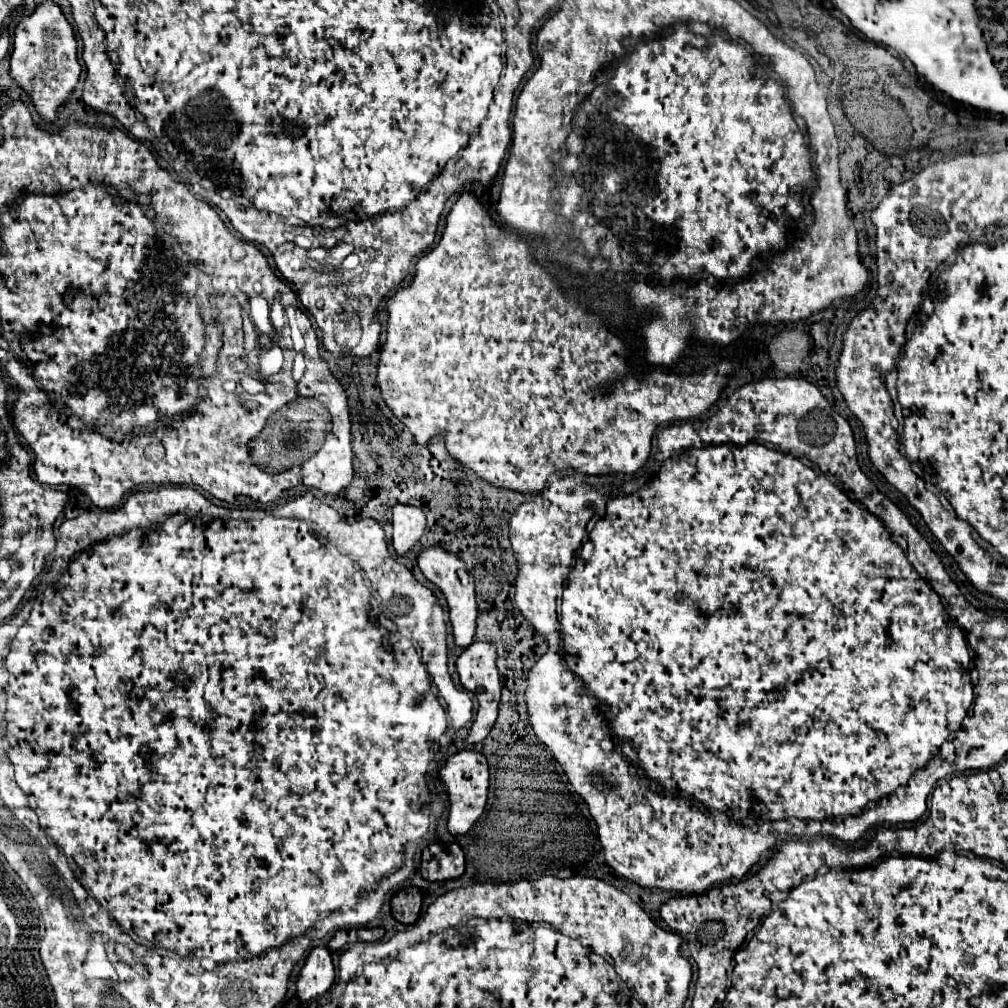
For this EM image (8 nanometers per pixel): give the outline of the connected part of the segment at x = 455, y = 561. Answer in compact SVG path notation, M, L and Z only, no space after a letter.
M439 545L427 547L423 551L417 553L417 565L423 571L423 575L435 583L441 593L447 599L449 605L449 615L451 615L451 627L453 627L453 635L455 635L455 643L459 647L469 647L473 643L473 635L475 635L475 619L477 619L477 599L475 599L475 580L467 571L465 563L461 557L457 557L455 553L445 551Z

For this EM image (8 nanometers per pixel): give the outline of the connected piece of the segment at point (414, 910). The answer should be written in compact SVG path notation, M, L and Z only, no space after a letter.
M407 887L401 889L393 901L391 901L391 911L393 917L405 925L411 925L419 919L421 913L421 901L423 901L423 893L417 887Z

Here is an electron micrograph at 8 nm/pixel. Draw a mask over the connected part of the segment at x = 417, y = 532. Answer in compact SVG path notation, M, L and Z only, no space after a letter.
M415 505L393 507L393 547L397 553L405 555L423 535L425 531L425 513Z

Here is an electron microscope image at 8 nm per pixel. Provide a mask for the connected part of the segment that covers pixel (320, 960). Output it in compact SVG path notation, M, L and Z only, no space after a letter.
M315 947L299 973L297 997L301 1001L307 1001L317 995L323 995L333 985L333 981L335 967L331 961L331 951L327 947Z

